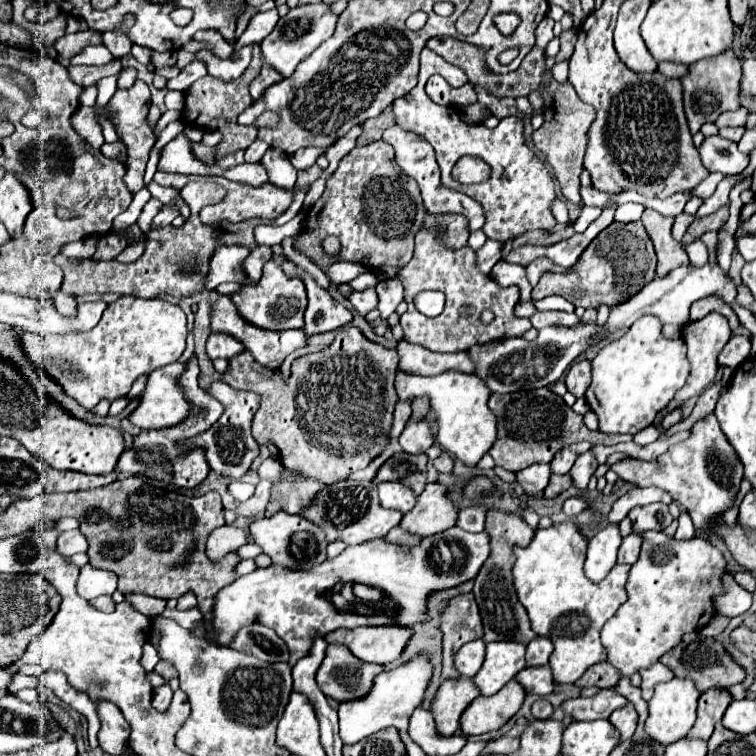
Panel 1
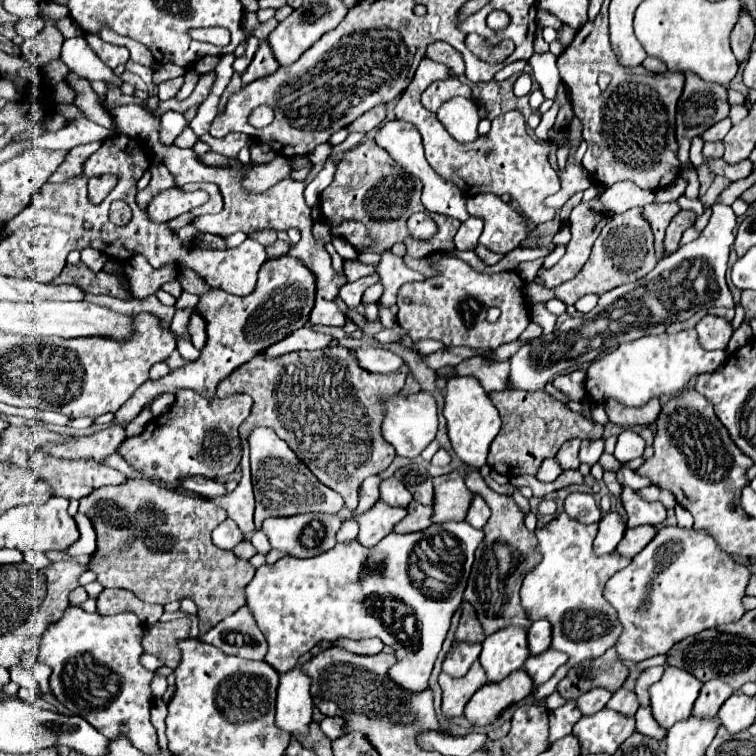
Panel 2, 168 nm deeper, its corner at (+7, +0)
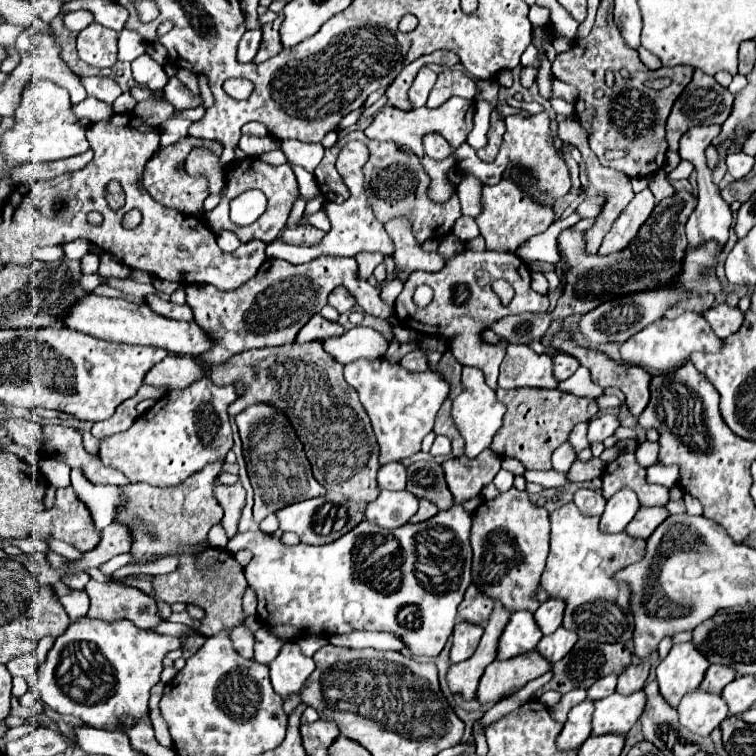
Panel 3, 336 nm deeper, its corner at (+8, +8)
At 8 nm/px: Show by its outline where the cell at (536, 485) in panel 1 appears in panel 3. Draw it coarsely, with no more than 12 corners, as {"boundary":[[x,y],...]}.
{"boundary":[[563,443],[553,453],[553,469],[567,473],[575,457],[571,445]]}

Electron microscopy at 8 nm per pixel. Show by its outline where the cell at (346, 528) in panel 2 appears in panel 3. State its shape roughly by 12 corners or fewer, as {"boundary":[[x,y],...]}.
{"boundary":[[387,359],[345,365],[381,447],[421,451],[449,383]]}

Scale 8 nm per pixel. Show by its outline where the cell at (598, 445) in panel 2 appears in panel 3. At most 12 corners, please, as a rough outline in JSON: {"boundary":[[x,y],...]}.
{"boundary":[[601,415],[589,421],[589,445],[615,433],[619,419]]}

